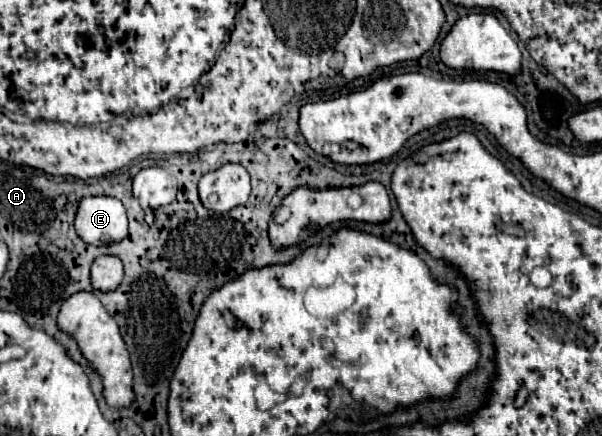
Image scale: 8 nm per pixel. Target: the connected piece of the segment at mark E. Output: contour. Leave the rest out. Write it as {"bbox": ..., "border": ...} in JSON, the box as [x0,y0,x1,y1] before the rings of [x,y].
{"bbox":[75,197,127,245],"border":[[[83,197],[75,215],[77,235],[91,245],[109,245],[127,235],[127,213],[115,197]]]}

